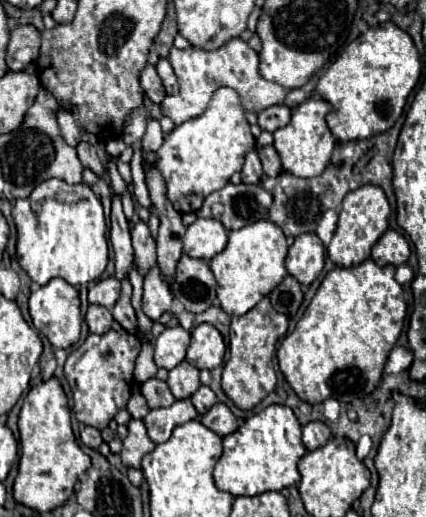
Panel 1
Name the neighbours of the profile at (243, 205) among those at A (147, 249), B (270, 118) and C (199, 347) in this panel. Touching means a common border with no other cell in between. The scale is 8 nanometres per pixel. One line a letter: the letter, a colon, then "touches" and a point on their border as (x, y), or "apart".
A: apart
B: apart
C: apart

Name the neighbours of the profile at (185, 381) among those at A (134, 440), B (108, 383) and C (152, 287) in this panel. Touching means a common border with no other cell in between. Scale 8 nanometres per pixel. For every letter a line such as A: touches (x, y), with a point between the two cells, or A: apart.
A: apart
B: apart
C: apart

